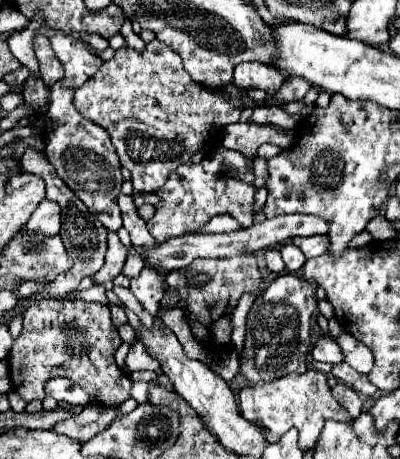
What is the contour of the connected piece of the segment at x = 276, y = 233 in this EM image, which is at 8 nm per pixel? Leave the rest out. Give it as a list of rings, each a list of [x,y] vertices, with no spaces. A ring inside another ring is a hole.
[[[287,214],[287,216],[275,216],[265,222],[257,222],[247,230],[235,230],[229,234],[189,234],[189,236],[179,236],[171,238],[169,242],[157,244],[155,250],[147,252],[147,260],[153,266],[161,266],[167,272],[185,268],[197,258],[231,258],[231,256],[241,256],[241,254],[253,254],[263,248],[271,248],[275,244],[283,244],[295,236],[313,236],[313,234],[327,234],[329,222],[321,216],[315,214]]]

